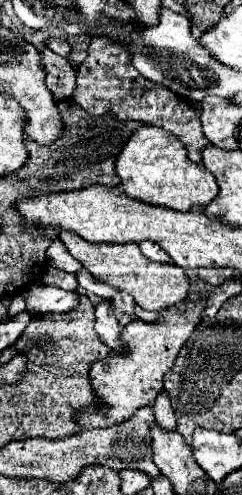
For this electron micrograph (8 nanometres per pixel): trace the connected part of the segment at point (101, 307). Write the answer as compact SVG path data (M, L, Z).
M102 300L96 306L96 326L94 326L94 330L106 346L110 346L114 352L122 352L124 344L120 342L120 324L114 316L110 300Z

